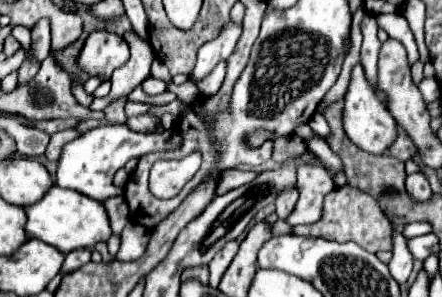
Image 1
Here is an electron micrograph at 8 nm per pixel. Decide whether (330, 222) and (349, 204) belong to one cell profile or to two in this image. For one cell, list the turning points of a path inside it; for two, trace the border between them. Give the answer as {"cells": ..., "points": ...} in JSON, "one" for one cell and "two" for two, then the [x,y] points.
{"cells":"one","points":[[340,213]]}

